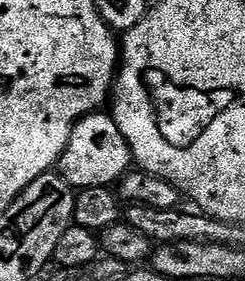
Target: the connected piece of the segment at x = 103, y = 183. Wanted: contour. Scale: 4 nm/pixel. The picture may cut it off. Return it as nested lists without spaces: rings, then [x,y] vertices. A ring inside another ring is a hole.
[[[94,113],[85,115],[73,127],[71,141],[67,141],[67,149],[61,154],[59,174],[74,189],[112,188],[120,183],[134,163],[133,150],[129,148],[129,142],[125,140],[123,133],[119,133],[119,125],[115,125],[112,114]]]

